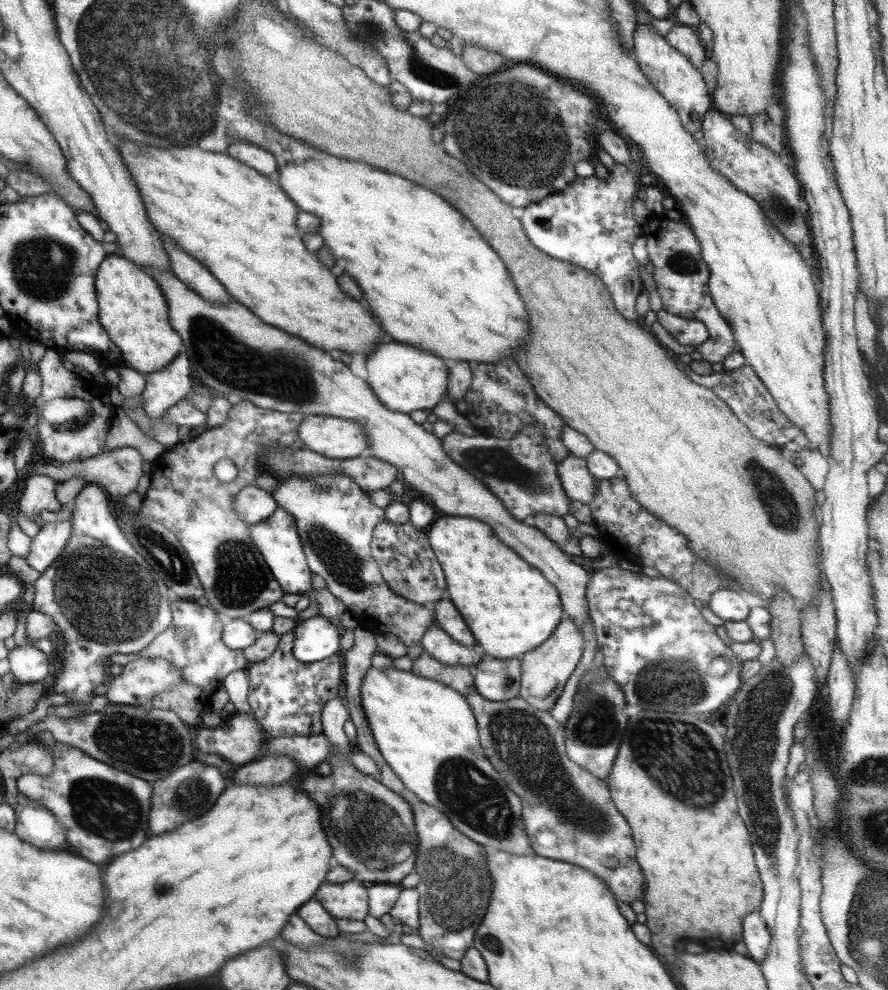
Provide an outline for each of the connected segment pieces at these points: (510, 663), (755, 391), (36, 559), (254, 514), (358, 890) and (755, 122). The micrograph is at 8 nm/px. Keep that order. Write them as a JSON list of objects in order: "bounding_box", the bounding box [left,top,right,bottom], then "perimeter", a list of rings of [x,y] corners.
[{"bounding_box":[472,656,520,702],"perimeter":[[[485,656],[472,669],[475,690],[491,702],[504,702],[518,696],[520,659],[497,659]]]},{"bounding_box":[685,361,800,449],"perimeter":[[[746,361],[739,368],[727,372],[727,376],[717,373],[715,370],[705,376],[697,375],[690,369],[685,375],[689,377],[691,382],[712,390],[715,396],[726,403],[735,418],[747,428],[752,437],[760,440],[765,445],[781,449],[783,444],[791,442],[800,433],[799,428],[779,410],[770,392]]]},{"bounding_box":[25,517,70,575],"perimeter":[[[70,517],[68,521],[44,523],[31,538],[25,562],[41,575],[65,548],[70,532]]]},{"bounding_box":[234,484,277,525],"perimeter":[[[255,484],[244,486],[234,496],[234,509],[248,525],[265,522],[277,508],[271,492],[259,489]]]},{"bounding_box":[313,879,368,921],"perimeter":[[[353,879],[341,884],[323,882],[313,898],[335,918],[362,921],[368,914],[366,885]]]},{"bounding_box":[750,113,789,166],"perimeter":[[[765,113],[753,115],[750,119],[751,133],[750,136],[754,142],[766,146],[773,152],[781,156],[785,166],[789,164],[789,156],[786,155],[785,146],[783,146],[783,132],[780,126],[775,126]]]}]

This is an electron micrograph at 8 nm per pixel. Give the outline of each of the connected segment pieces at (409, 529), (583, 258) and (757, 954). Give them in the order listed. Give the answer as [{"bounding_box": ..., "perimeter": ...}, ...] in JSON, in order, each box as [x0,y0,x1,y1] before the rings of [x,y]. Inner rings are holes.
[{"bounding_box":[370,519,445,606],"perimeter":[[[387,519],[379,521],[372,530],[370,554],[375,560],[377,568],[388,587],[409,602],[423,606],[426,602],[439,602],[439,598],[445,598],[445,580],[439,562],[435,560],[433,552],[427,540],[426,530],[416,529],[411,523],[392,523]]]},{"bounding_box":[519,163,643,322],"perimeter":[[[613,163],[608,170],[605,179],[599,179],[595,175],[578,177],[571,184],[562,188],[561,192],[555,192],[539,202],[530,203],[523,207],[523,213],[519,216],[525,236],[533,246],[542,250],[547,256],[559,259],[572,265],[587,269],[591,274],[599,277],[599,280],[610,292],[614,307],[622,317],[635,322],[638,317],[634,304],[636,298],[642,293],[643,287],[639,274],[638,263],[631,254],[631,246],[638,236],[639,227],[633,219],[632,201],[635,200],[638,172],[629,172],[625,165]]]},{"bounding_box":[741,911,770,963],"perimeter":[[[753,911],[743,918],[741,940],[745,944],[749,958],[759,963],[763,960],[770,939],[769,931],[759,916],[758,911]]]}]

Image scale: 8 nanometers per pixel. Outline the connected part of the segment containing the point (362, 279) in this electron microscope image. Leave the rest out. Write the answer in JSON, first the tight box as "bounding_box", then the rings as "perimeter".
{"bounding_box":[277,152,527,363],"perimeter":[[[321,152],[303,162],[287,161],[277,171],[285,195],[299,210],[317,216],[319,234],[331,248],[335,264],[357,282],[369,312],[393,341],[453,362],[495,363],[503,357],[514,360],[514,352],[527,334],[524,304],[503,261],[459,210],[406,178]]]}

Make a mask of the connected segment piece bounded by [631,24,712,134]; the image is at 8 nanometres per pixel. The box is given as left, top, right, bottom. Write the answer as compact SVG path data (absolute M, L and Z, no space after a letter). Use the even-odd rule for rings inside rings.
M638 24L632 34L631 54L643 76L667 100L667 104L675 109L683 130L687 134L701 130L703 115L712 108L712 102L700 72L693 68L687 57L677 52L662 36L657 35L650 25Z

